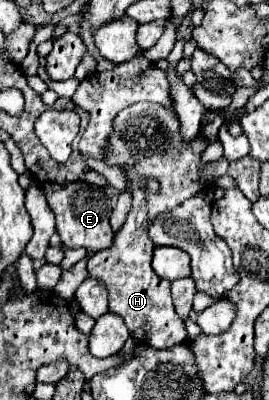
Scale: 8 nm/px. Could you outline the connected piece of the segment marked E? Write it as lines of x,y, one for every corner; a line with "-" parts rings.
70,183
70,185
44,185
44,193
50,209
56,215
56,231
62,237
68,249
86,249
88,255
94,255
102,249
112,247
114,231
110,227
112,201
104,193
104,189
88,183

